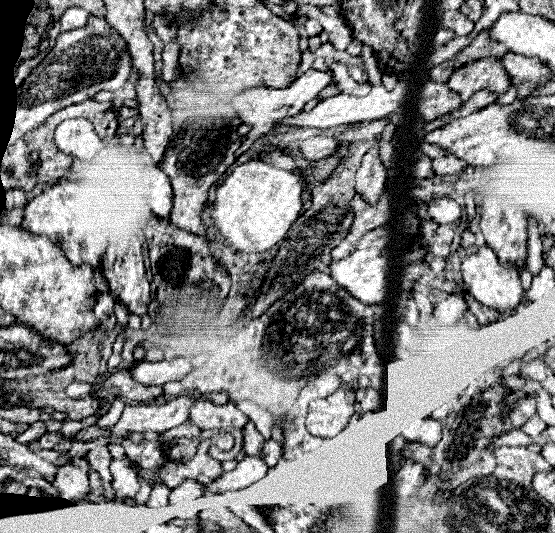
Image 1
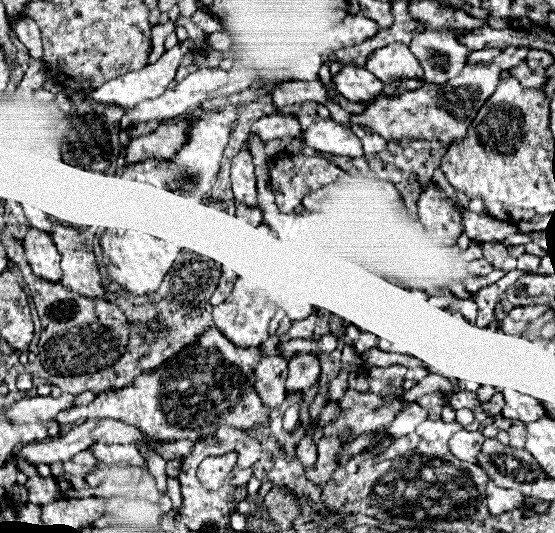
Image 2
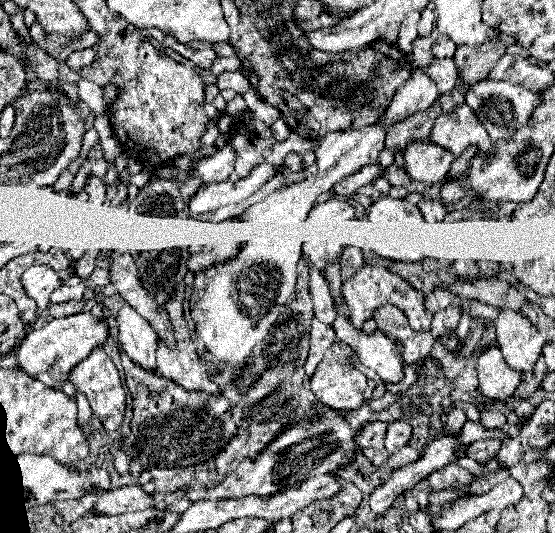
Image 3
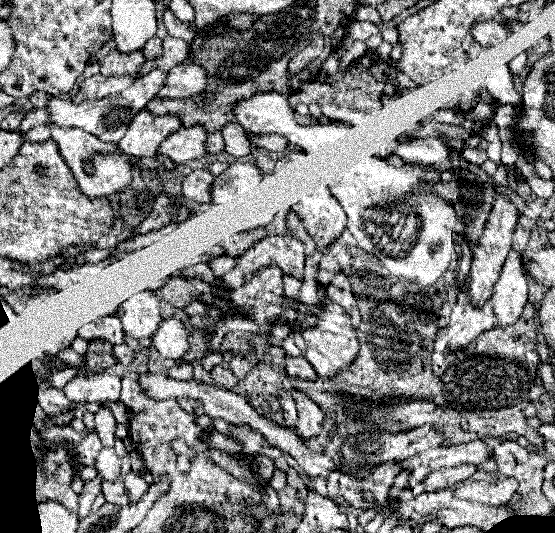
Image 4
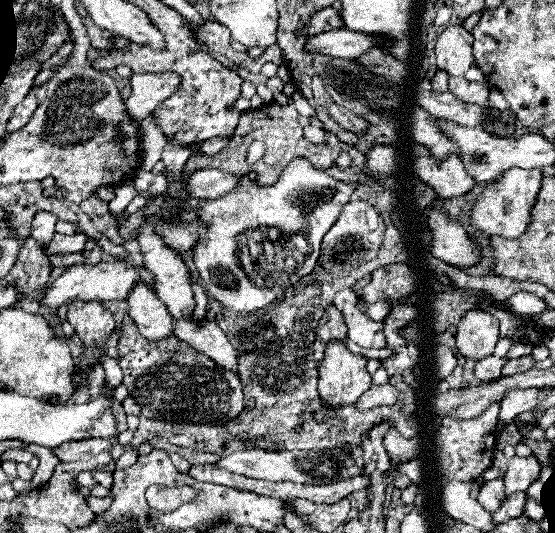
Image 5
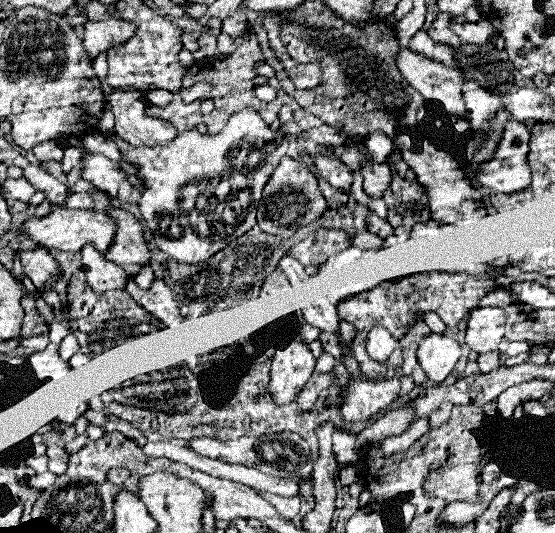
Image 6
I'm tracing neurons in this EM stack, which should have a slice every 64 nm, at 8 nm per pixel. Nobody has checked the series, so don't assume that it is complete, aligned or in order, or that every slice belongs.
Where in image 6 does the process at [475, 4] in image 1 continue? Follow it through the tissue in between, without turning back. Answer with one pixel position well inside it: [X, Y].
[439, 31]

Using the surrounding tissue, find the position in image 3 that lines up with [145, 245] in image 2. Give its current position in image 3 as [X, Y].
[233, 315]

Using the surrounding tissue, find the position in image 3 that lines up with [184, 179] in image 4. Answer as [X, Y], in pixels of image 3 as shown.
[440, 200]

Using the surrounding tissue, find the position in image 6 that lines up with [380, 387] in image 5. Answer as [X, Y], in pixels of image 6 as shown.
[327, 368]

